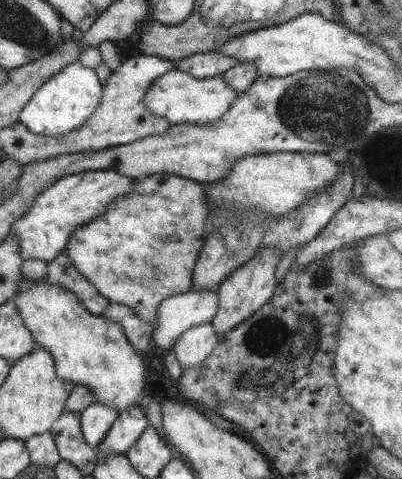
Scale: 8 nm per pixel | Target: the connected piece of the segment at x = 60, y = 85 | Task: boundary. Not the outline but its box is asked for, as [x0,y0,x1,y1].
[20,60,104,135]

